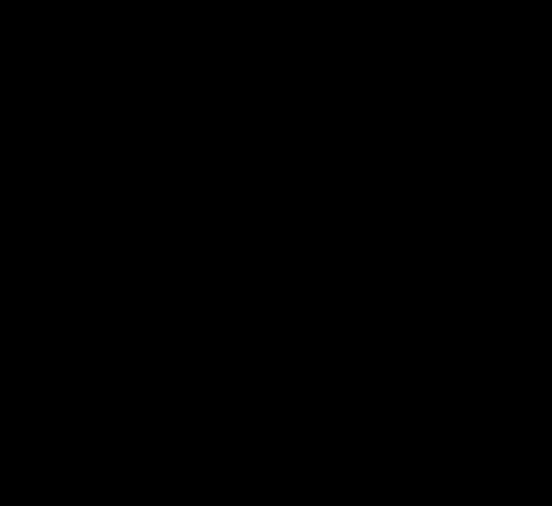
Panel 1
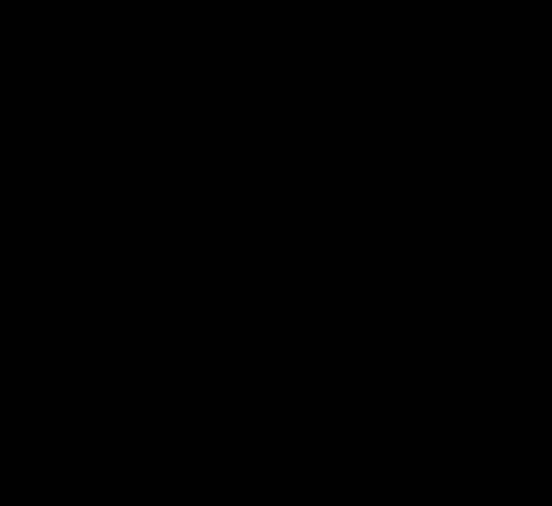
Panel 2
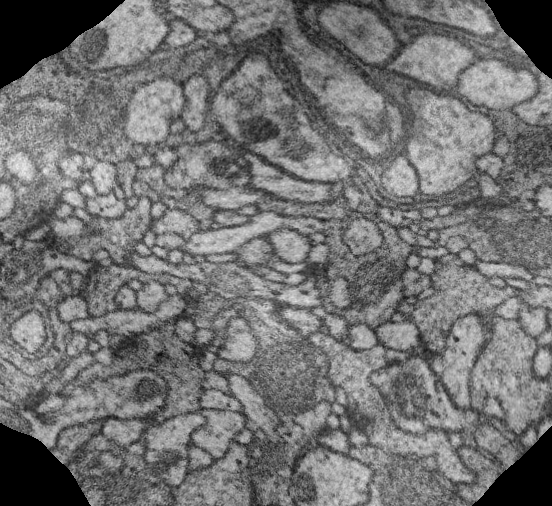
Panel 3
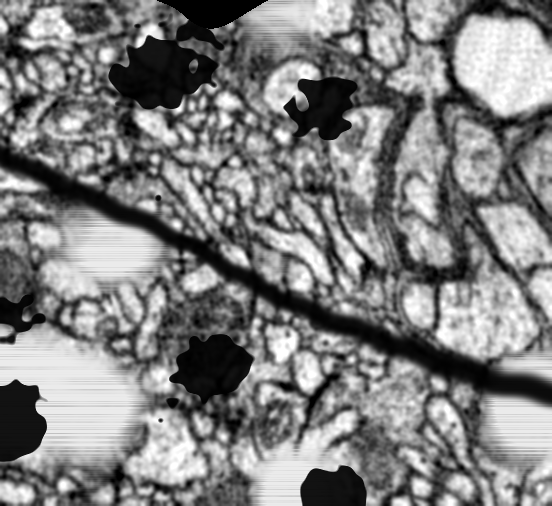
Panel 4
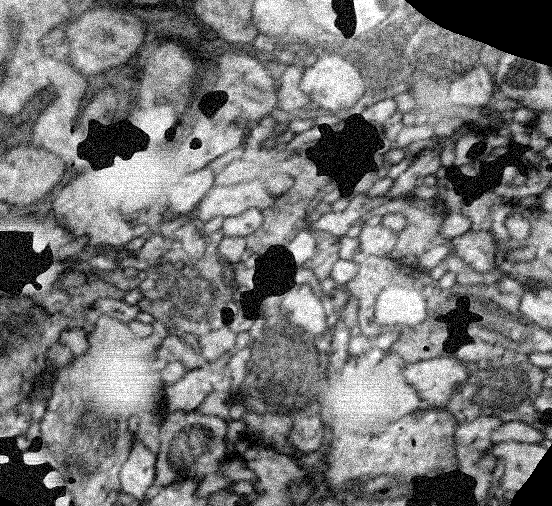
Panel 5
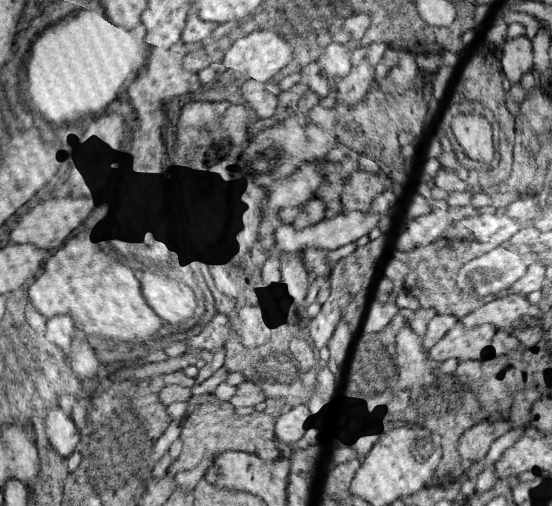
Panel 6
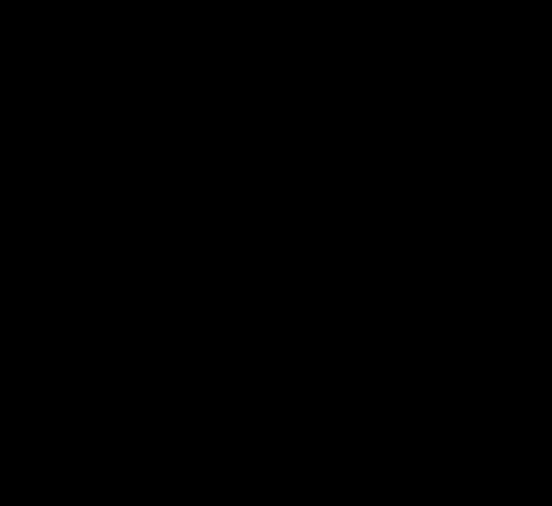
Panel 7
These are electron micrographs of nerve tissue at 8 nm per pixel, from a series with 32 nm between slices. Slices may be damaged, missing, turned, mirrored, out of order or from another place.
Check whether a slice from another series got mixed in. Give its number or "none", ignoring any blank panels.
none

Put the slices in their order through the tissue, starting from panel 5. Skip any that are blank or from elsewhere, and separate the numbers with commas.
5, 4, 3, 6

